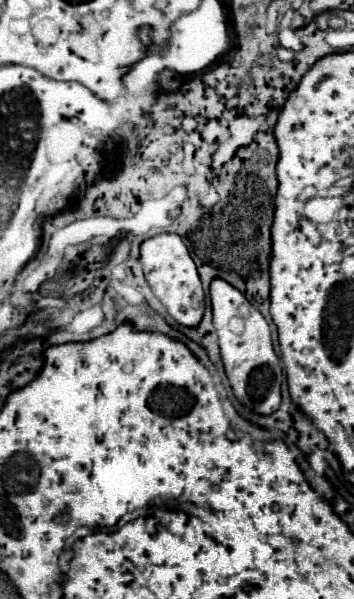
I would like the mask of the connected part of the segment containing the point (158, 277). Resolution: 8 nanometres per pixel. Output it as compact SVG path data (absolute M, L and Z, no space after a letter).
M159 234L153 238L147 238L139 246L141 250L141 262L143 262L143 272L147 278L147 284L155 292L155 296L163 302L167 312L175 318L177 324L183 326L197 326L203 308L205 308L205 294L201 288L201 280L197 274L197 268L187 252L187 246L183 244L181 236L177 234Z

